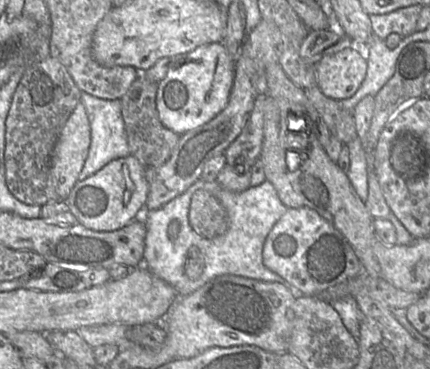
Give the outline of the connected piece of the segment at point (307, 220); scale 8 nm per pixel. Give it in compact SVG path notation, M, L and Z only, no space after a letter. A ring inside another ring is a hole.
M308 207L288 208L276 222L264 245L263 262L292 288L311 297L365 272L345 236L318 212Z

